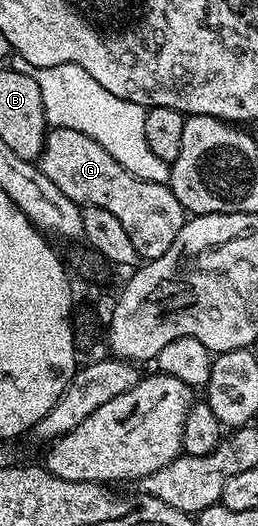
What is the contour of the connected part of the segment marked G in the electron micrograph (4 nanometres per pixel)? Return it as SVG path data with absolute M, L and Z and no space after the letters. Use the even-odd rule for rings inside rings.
M51 128L37 163L45 178L49 178L49 182L53 182L53 186L57 186L57 190L61 190L61 194L74 204L92 204L101 210L109 210L109 214L125 226L125 234L129 234L133 250L137 250L144 261L161 258L161 254L173 246L173 238L181 234L185 213L171 187L145 182L129 174L129 170L125 170L125 166L121 166L105 146L93 142L93 138L89 138L89 134L81 134L81 130Z

